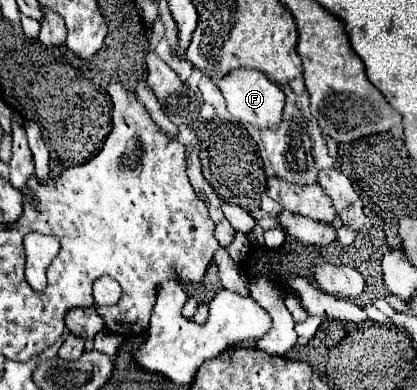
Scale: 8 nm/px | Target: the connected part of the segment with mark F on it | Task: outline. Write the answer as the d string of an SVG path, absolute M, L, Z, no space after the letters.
M235 69L227 73L223 79L219 79L219 89L227 101L229 113L239 119L241 123L251 123L259 129L269 129L277 127L281 121L283 105L285 105L285 95L279 89L279 85L271 83L271 79L265 73L251 71L251 69Z

